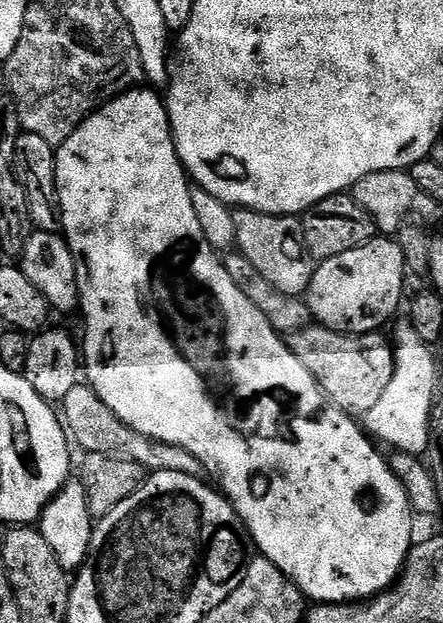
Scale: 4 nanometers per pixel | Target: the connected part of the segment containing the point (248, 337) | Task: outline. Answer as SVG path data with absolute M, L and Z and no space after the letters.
M139 86L123 92L93 112L74 131L72 138L57 148L56 186L60 228L70 243L74 265L78 267L80 316L86 319L86 333L80 336L85 383L94 389L104 406L108 406L112 414L132 426L132 430L144 434L149 440L180 446L196 457L206 467L207 473L218 479L217 487L248 526L255 549L271 560L300 589L303 596L320 604L349 604L366 602L385 592L398 579L415 539L416 516L408 494L390 468L387 457L382 457L374 449L375 441L367 435L363 425L326 397L316 378L308 374L304 362L300 362L300 358L288 350L285 339L271 326L268 318L264 318L264 314L260 314L260 310L248 302L244 290L232 282L223 257L215 252L208 238L204 238L204 230L200 230L196 210L192 207L192 184L174 145L165 99L157 91Z

